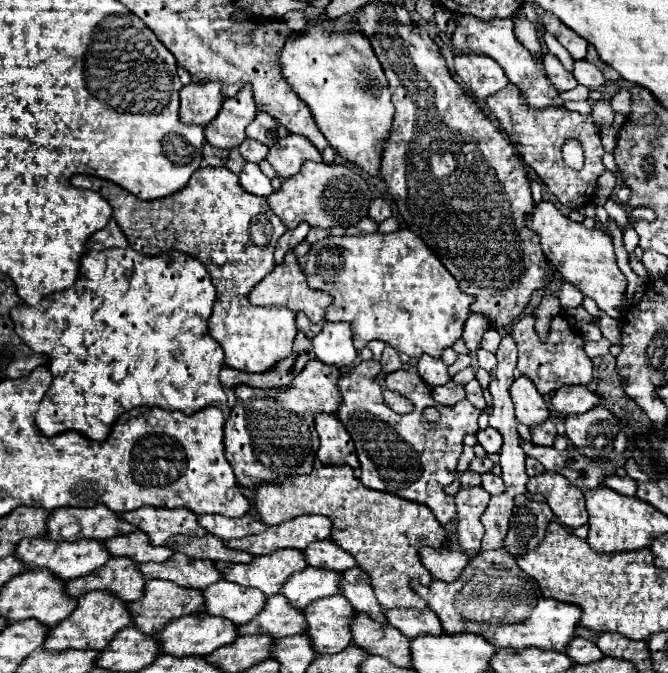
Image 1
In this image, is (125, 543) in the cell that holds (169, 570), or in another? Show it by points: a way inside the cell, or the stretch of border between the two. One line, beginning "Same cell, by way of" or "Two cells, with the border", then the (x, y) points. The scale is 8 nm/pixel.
Two cells, with the border (139, 565), (146, 562), (165, 562), (166, 560), (168, 560), (168, 558), (171, 558), (175, 554), (175, 552)

